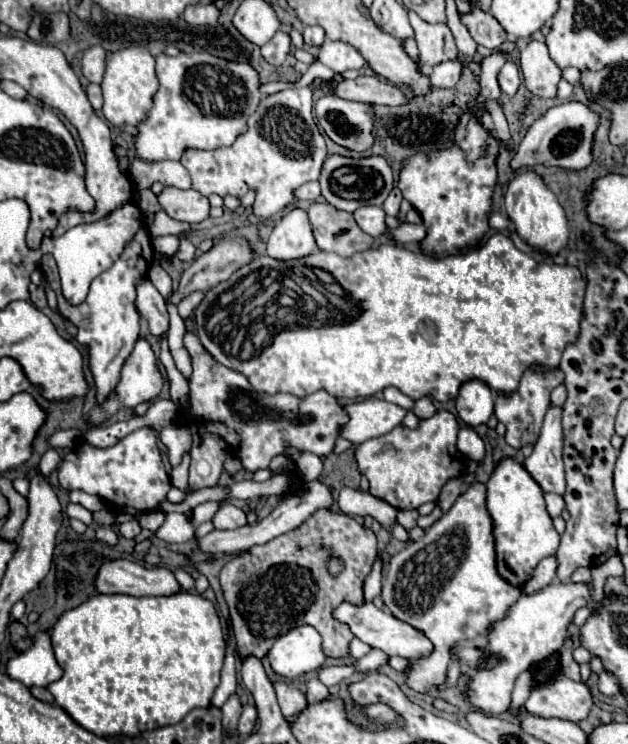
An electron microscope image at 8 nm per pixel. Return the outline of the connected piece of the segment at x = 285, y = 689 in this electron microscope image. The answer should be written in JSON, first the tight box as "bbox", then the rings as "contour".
{"bbox":[274,683,306,727],"contour":[[[274,683],[274,691],[278,697],[278,705],[282,709],[284,719],[292,727],[290,721],[296,721],[296,717],[306,709],[306,697],[294,687],[288,687],[286,683]]]}

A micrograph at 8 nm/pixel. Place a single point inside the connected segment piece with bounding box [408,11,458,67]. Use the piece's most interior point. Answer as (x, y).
(436, 44)

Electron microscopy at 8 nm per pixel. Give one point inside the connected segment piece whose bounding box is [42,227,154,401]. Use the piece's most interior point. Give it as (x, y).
(107, 323)

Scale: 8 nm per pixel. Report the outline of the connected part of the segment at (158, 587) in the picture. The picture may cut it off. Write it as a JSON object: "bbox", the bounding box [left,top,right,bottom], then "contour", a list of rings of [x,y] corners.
{"bbox":[94,559,180,597],"contour":[[[104,559],[94,579],[98,593],[126,593],[134,597],[172,595],[180,591],[174,573],[166,567],[144,567],[128,559]]]}

